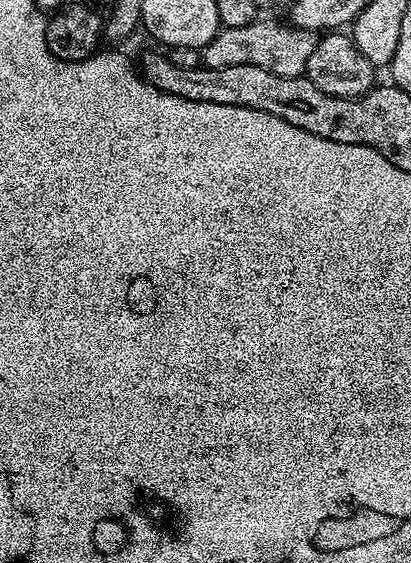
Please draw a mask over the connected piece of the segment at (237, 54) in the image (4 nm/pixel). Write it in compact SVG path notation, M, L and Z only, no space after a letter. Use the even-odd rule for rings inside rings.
M258 18L250 26L234 26L233 28L221 27L220 33L216 35L206 47L202 49L202 64L205 68L221 68L222 66L262 66L262 70L270 70L270 74L278 74L282 78L294 78L307 73L310 54L314 54L317 33L305 28L295 28L291 22L275 24L272 20Z

